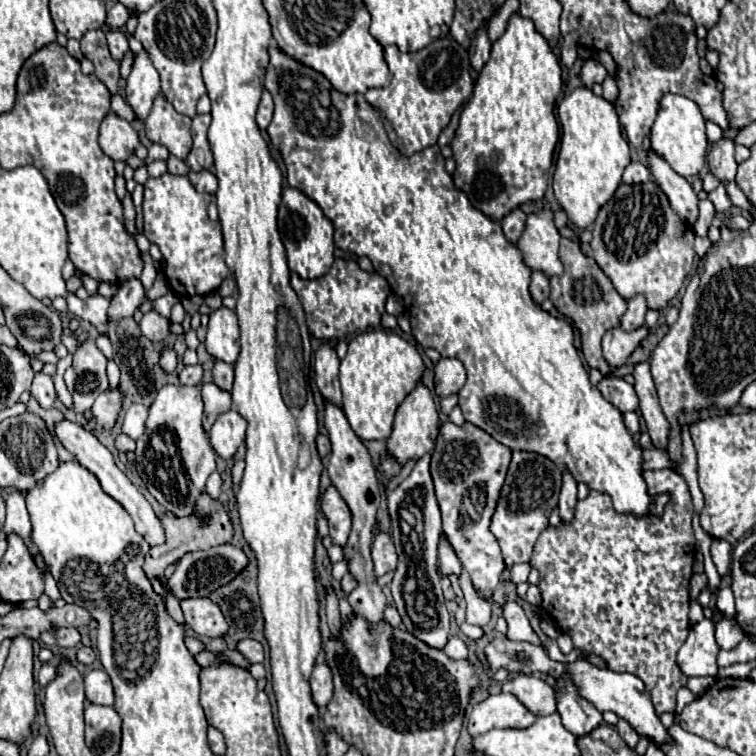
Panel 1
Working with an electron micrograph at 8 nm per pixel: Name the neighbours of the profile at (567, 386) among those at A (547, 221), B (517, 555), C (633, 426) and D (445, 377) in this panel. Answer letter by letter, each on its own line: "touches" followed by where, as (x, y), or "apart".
A: touches (522, 257)
B: touches (540, 454)
C: touches (625, 426)
D: touches (463, 367)

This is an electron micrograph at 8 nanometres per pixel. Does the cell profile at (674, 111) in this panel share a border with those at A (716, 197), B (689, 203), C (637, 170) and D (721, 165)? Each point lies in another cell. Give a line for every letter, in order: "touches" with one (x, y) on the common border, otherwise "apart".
A: apart
B: touches (669, 164)
C: apart
D: touches (706, 156)

